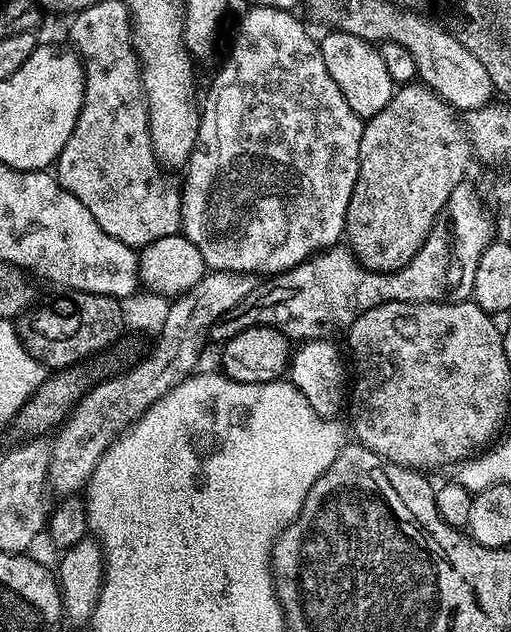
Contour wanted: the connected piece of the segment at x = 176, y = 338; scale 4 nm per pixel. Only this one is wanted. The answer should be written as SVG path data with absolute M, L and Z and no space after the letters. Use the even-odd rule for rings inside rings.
M208 270L194 287L183 292L181 296L175 297L169 303L169 314L166 315L165 325L155 337L156 345L149 350L148 357L138 361L129 372L124 372L121 376L112 376L109 380L102 381L101 384L93 383L88 392L72 408L70 417L55 433L55 435L57 434L56 440L51 441L49 485L55 491L57 488L60 494L79 493L87 485L102 454L106 454L106 450L116 441L117 436L128 431L146 409L154 406L154 402L158 402L158 398L162 398L167 392L174 390L174 386L178 386L178 382L182 382L187 376L193 375L197 371L196 363L200 360L200 351L203 350L204 344L206 345L206 333L209 326L218 322L218 318L222 318L222 314L226 314L226 310L234 310L234 306L238 306L238 302L242 302L242 298L246 298L246 294L255 290L257 283L257 277L251 272L213 272Z

